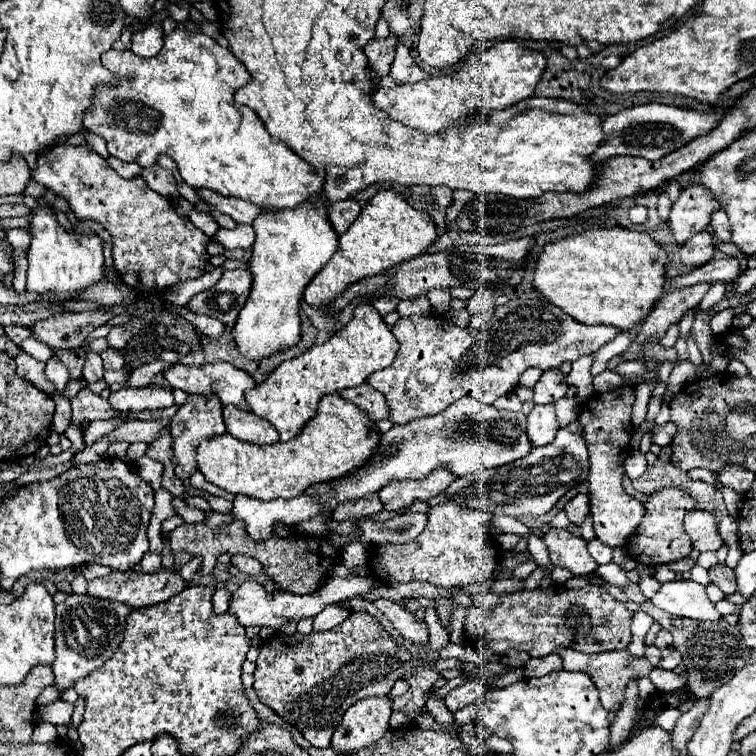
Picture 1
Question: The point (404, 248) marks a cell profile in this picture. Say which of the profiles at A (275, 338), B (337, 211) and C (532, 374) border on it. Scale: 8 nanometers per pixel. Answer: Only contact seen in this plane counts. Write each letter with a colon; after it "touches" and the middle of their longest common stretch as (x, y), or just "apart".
A: touches (322, 267)
B: touches (352, 222)
C: apart

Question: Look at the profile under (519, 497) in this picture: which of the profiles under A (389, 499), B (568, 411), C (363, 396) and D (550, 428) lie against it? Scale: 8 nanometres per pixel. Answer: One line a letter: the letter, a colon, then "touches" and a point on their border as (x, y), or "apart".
A: touches (450, 484)
B: touches (569, 423)
C: apart
D: touches (549, 443)

